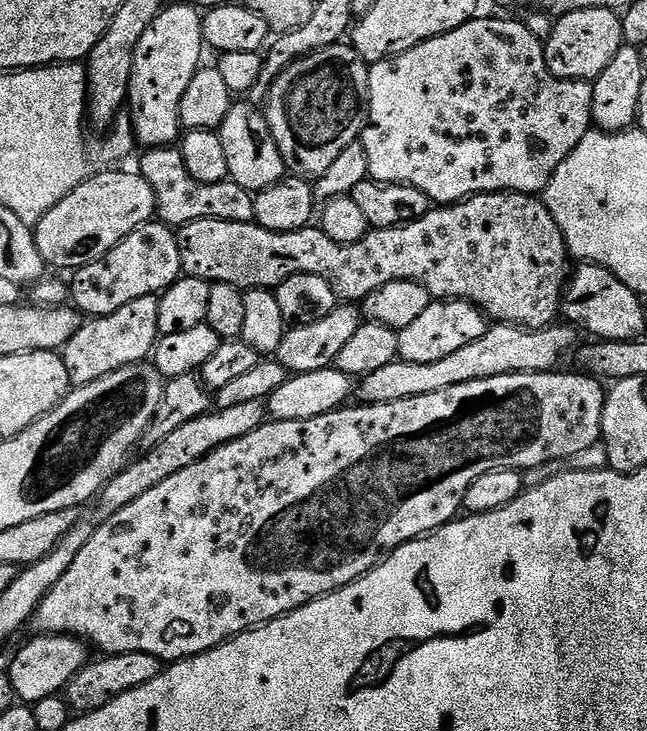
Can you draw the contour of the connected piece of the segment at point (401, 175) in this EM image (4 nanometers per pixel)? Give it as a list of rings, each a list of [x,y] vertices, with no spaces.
[[[473,18],[441,36],[430,38],[414,50],[406,50],[401,56],[379,60],[368,69],[368,123],[364,125],[362,143],[366,150],[368,174],[371,179],[391,184],[409,184],[422,190],[433,205],[459,204],[469,196],[482,196],[485,192],[543,193],[550,178],[562,166],[562,162],[586,138],[592,123],[592,84],[586,80],[559,80],[546,66],[544,45],[528,29],[527,23],[516,20],[480,20]]]

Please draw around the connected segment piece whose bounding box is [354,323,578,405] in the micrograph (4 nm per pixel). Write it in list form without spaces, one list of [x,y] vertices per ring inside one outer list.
[[[497,323],[489,327],[488,332],[482,334],[482,338],[478,338],[478,342],[470,342],[470,346],[462,346],[462,350],[454,350],[454,354],[438,362],[406,362],[398,358],[390,366],[382,366],[382,370],[374,370],[374,374],[359,377],[354,388],[355,399],[360,399],[357,401],[361,405],[389,404],[434,394],[450,386],[462,386],[466,382],[494,378],[511,372],[550,372],[559,369],[560,359],[568,351],[569,355],[578,344],[577,333],[571,327],[560,327],[549,326],[529,330],[515,324]]]

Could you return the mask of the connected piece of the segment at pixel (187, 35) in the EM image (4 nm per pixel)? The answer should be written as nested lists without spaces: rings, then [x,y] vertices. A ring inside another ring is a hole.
[[[187,2],[180,4],[169,3],[163,12],[150,22],[146,34],[138,42],[138,50],[134,50],[134,66],[130,74],[128,87],[127,115],[132,117],[132,135],[136,138],[137,145],[149,148],[163,148],[177,143],[176,139],[182,135],[180,127],[180,103],[182,94],[186,94],[186,86],[190,86],[190,78],[202,67],[200,55],[206,52],[204,35],[202,34],[202,16]]]

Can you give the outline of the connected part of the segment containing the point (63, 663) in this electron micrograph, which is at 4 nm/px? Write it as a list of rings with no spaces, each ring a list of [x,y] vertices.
[[[36,634],[31,638],[33,640],[29,644],[24,644],[17,650],[12,665],[7,665],[6,668],[15,699],[29,706],[42,702],[42,698],[47,696],[63,693],[70,678],[74,678],[74,674],[78,674],[78,670],[82,670],[90,660],[85,641],[75,636]]]

